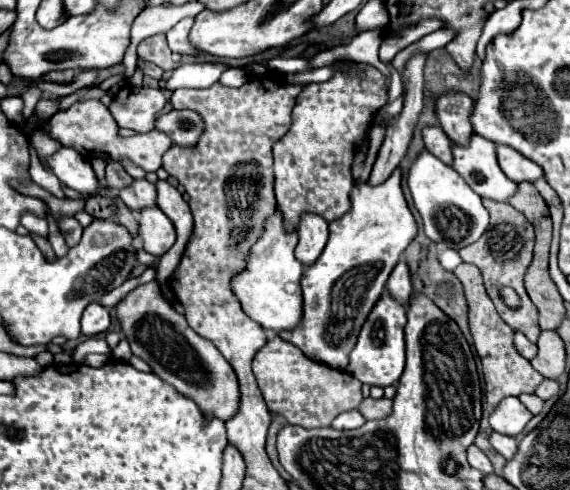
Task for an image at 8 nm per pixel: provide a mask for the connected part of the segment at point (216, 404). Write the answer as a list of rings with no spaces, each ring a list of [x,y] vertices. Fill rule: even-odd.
[[[157,282],[137,286],[129,292],[117,306],[117,318],[121,320],[121,328],[133,354],[143,358],[161,380],[171,382],[181,394],[191,398],[207,418],[227,422],[235,416],[239,408],[239,384],[235,372],[215,344],[195,334],[185,316],[161,298]]]

